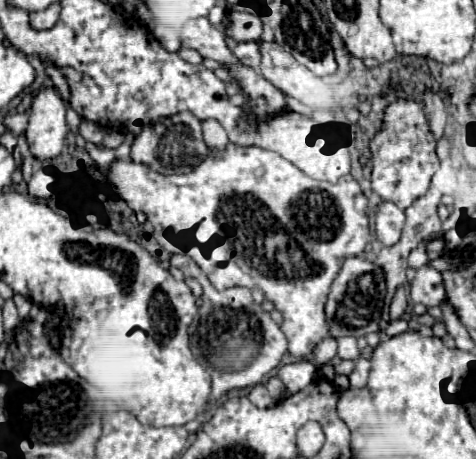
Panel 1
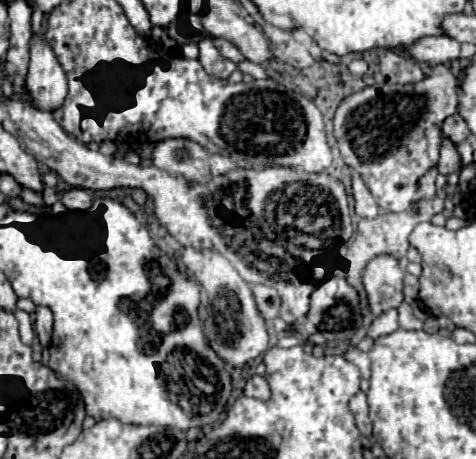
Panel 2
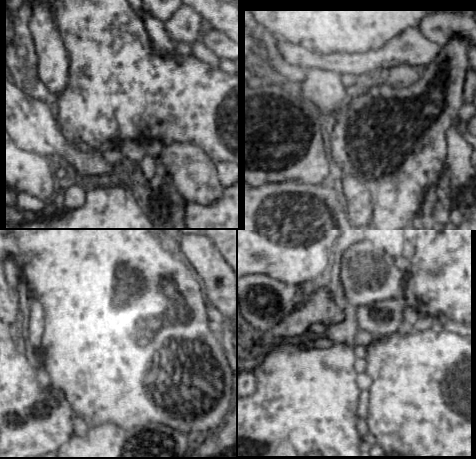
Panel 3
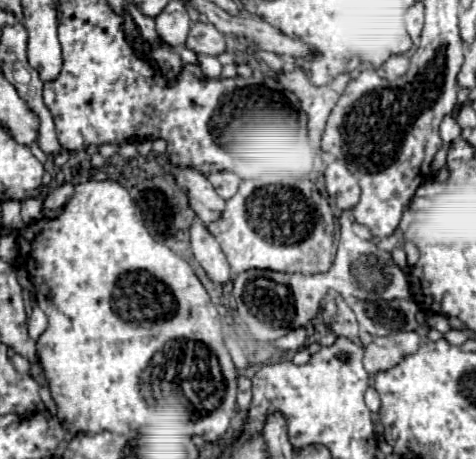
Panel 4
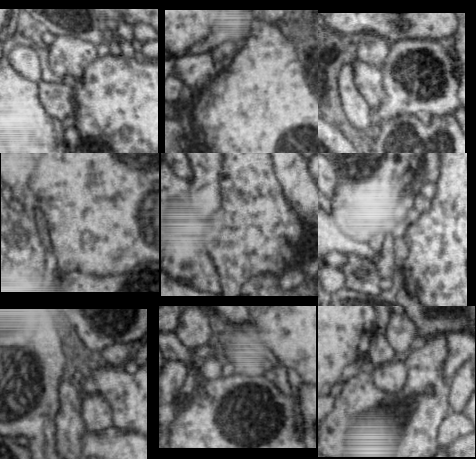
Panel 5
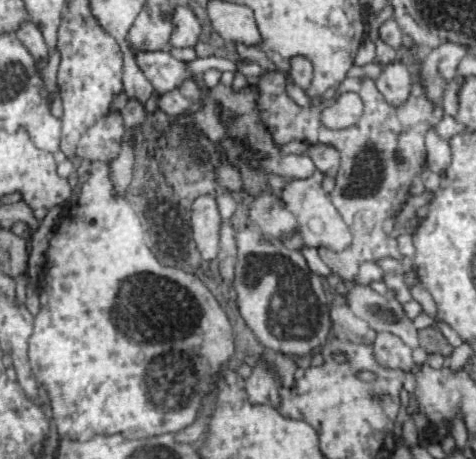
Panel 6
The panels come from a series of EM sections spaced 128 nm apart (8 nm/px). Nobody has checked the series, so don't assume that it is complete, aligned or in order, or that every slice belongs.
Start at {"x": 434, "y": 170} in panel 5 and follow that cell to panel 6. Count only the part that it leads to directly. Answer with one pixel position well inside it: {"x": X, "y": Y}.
{"x": 439, "y": 151}

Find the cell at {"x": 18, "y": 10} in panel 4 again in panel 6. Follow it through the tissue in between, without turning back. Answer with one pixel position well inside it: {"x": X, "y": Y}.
{"x": 30, "y": 36}

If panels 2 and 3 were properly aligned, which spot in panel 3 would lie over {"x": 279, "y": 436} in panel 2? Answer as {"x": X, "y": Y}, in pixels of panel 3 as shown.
{"x": 273, "y": 433}

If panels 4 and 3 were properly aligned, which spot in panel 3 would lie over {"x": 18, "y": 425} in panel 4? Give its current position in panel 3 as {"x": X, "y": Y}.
{"x": 15, "y": 423}

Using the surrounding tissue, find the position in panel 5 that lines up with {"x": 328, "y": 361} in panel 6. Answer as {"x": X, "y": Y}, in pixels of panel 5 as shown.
{"x": 9, "y": 64}

